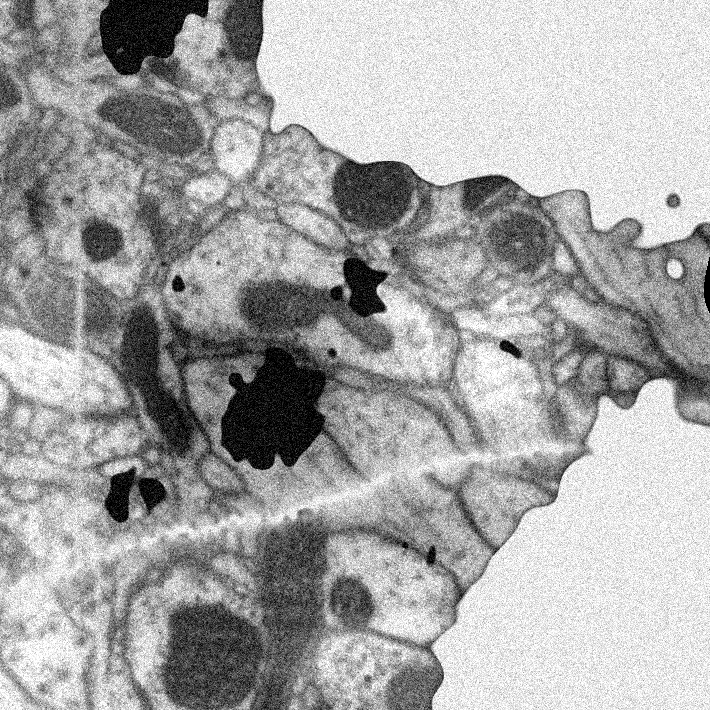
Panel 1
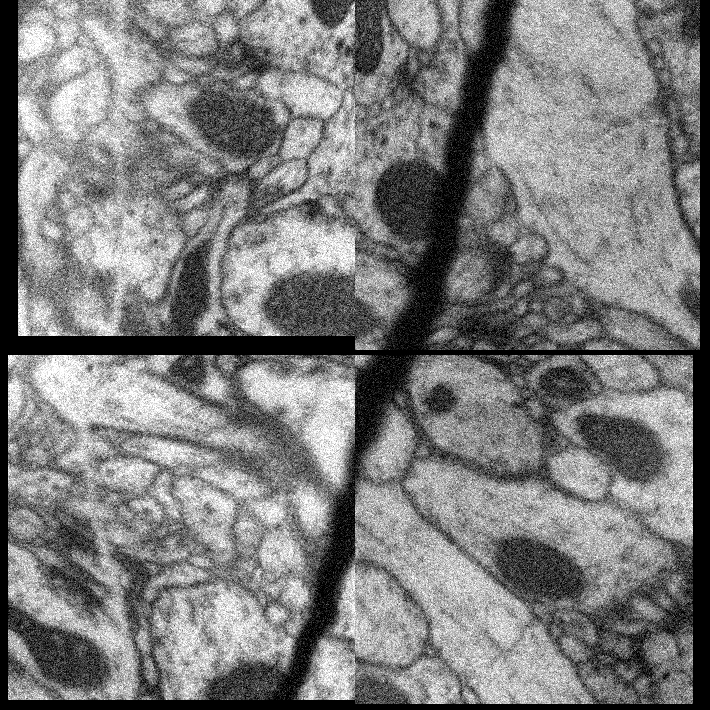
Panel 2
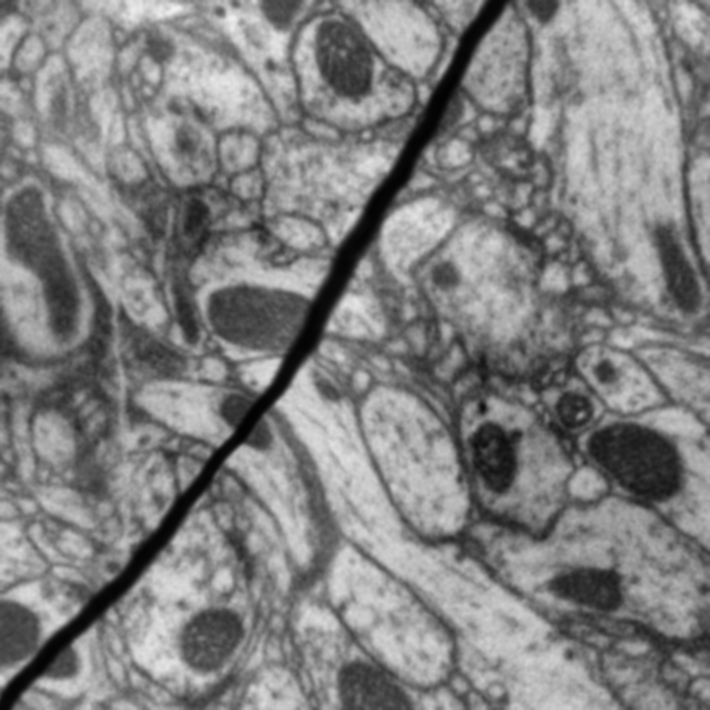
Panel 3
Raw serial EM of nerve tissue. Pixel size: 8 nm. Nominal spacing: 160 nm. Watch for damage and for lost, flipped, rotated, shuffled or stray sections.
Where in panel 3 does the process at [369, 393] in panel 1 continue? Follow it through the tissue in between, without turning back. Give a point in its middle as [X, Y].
[417, 458]

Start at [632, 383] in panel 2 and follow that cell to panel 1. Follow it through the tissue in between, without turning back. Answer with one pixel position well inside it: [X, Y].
[625, 376]

